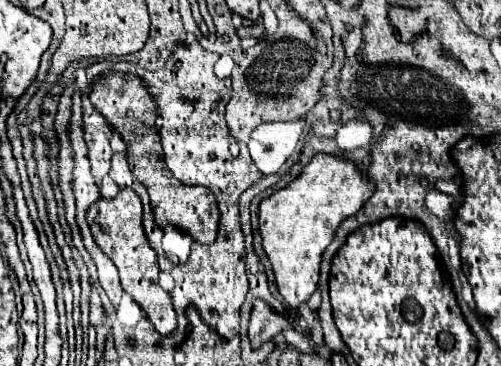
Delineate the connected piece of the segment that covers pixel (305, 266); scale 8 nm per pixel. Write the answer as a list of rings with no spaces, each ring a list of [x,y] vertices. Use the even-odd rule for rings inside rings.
[[[319,153],[297,179],[261,201],[259,233],[275,273],[275,285],[287,307],[299,307],[313,295],[319,281],[321,255],[331,243],[335,229],[343,219],[361,209],[373,189],[373,183],[369,183],[367,177],[363,179],[361,171],[351,161]]]

